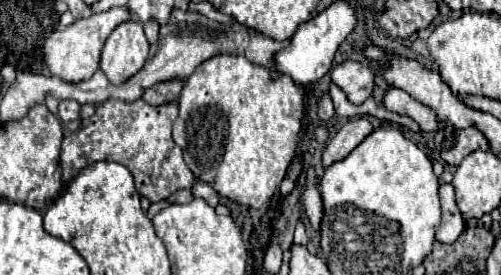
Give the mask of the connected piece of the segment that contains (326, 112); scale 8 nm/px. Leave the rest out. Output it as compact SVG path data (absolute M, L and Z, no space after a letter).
M323 96L321 104L319 104L319 118L321 118L323 122L329 122L333 116L335 116L333 102L331 102L331 98L329 98L329 96Z

